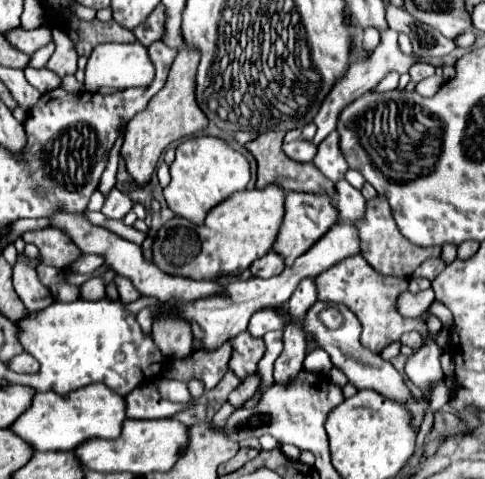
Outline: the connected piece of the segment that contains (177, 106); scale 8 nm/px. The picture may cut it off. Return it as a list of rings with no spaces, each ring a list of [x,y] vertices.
[[[182,47],[172,63],[172,69],[168,73],[166,85],[150,99],[148,107],[134,115],[134,119],[126,125],[124,145],[122,145],[122,157],[126,161],[128,173],[134,177],[138,185],[146,185],[152,171],[156,169],[158,157],[162,151],[176,139],[192,135],[196,131],[202,131],[208,125],[206,115],[202,115],[196,99],[194,99],[194,71],[198,67],[198,51],[192,47]]]

